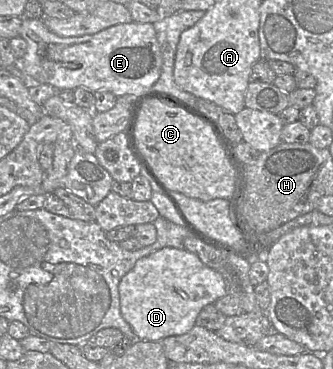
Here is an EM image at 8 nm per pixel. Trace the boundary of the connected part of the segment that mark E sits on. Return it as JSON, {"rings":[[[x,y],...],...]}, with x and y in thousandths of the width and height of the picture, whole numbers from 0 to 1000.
{"rings":[[[66,51],[60,100],[81,117],[81,138],[57,163],[57,187],[93,217],[138,225],[171,244],[258,238],[276,249],[327,247],[351,263],[417,257],[456,244],[480,209],[486,144],[471,92],[453,62],[369,62],[318,76],[288,92],[180,100],[138,73],[129,51]]]}

